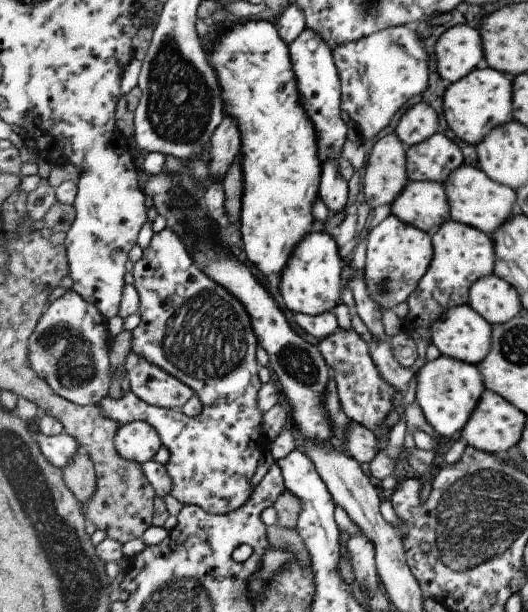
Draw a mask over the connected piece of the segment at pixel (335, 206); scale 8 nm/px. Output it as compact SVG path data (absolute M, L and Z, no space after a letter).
M339 160L323 164L323 177L319 185L319 197L329 215L343 211L348 203L348 181L339 172Z

